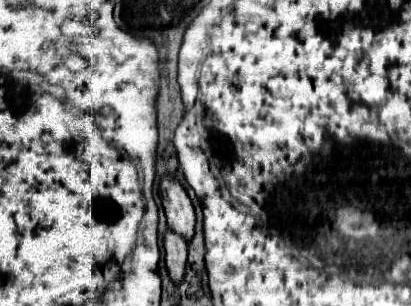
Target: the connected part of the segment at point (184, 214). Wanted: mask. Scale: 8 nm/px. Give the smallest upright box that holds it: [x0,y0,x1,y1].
[160,176,196,242]

